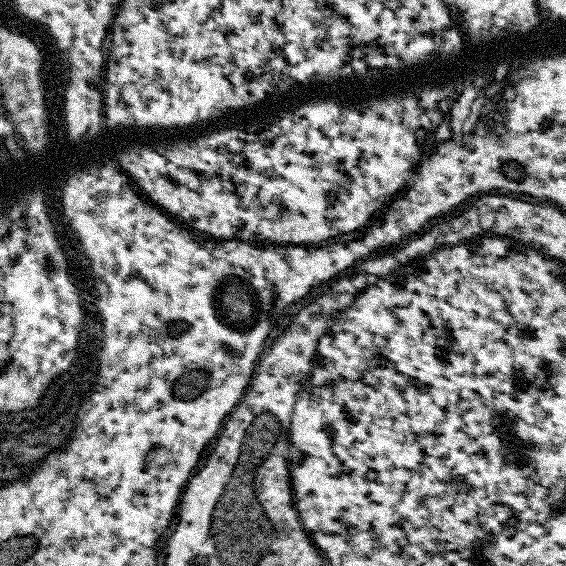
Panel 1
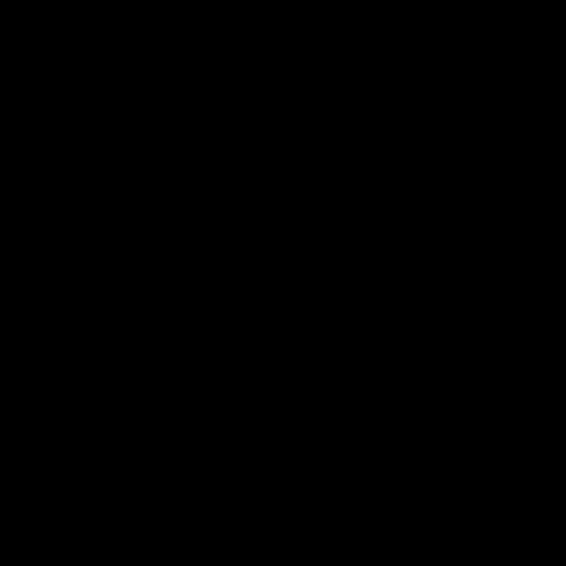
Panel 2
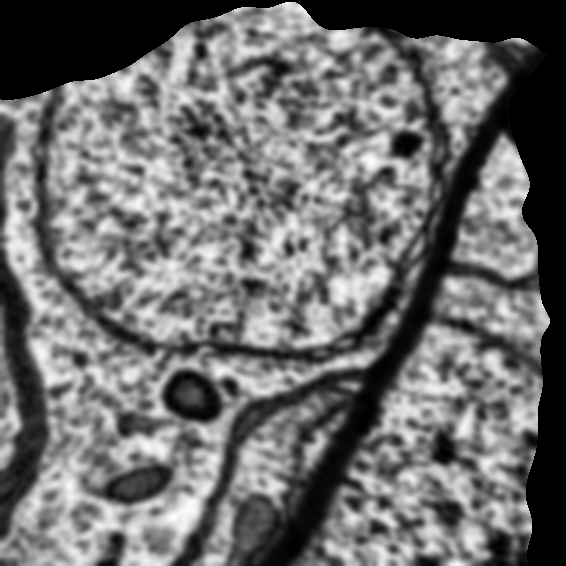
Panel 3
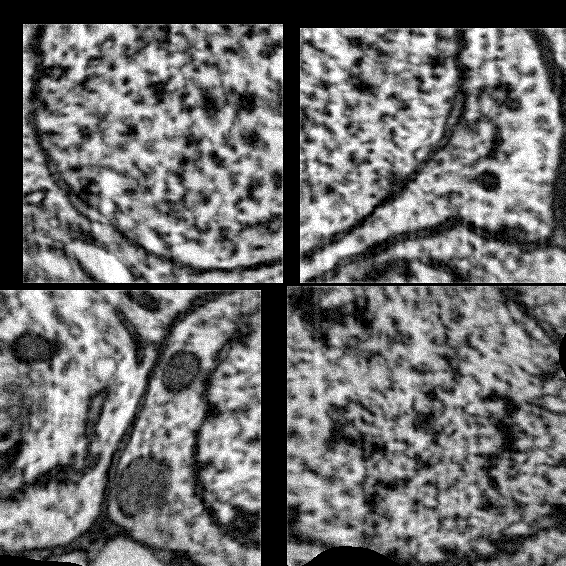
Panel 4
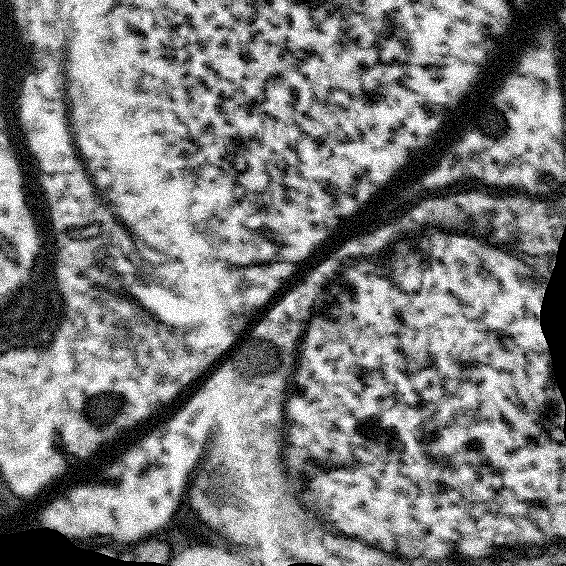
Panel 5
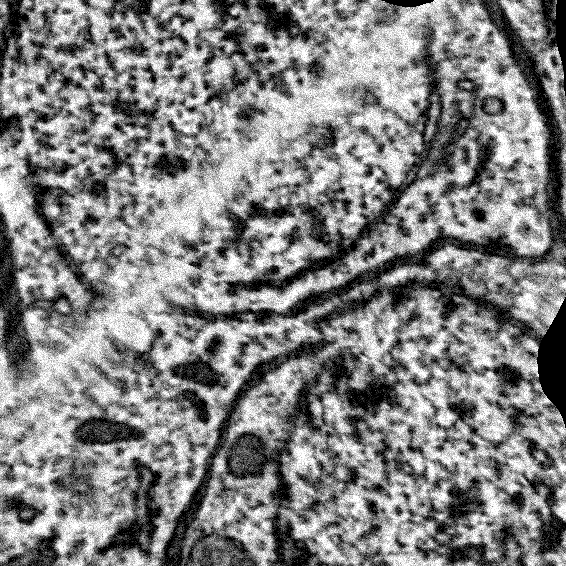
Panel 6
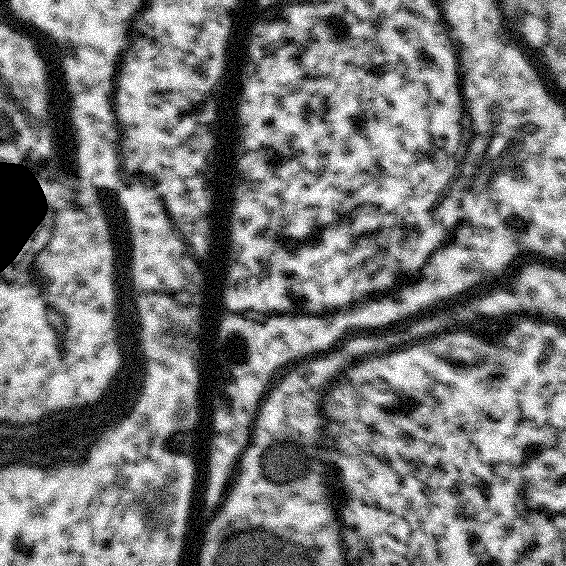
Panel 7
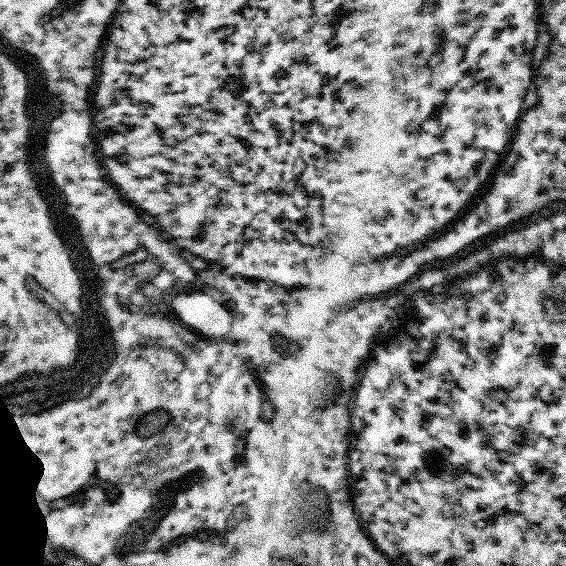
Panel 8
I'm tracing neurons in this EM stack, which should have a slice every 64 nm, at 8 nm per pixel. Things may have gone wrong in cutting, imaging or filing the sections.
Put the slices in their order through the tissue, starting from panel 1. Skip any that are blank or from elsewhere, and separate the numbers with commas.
1, 3, 7, 6, 4, 8, 5

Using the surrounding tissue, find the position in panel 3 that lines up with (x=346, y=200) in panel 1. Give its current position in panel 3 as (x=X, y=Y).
(x=312, y=312)

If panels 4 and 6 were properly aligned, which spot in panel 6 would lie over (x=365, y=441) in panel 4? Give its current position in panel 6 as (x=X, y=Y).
(x=398, y=531)

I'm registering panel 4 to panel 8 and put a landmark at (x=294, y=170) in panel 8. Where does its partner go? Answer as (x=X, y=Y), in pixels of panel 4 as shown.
(x=209, y=132)

